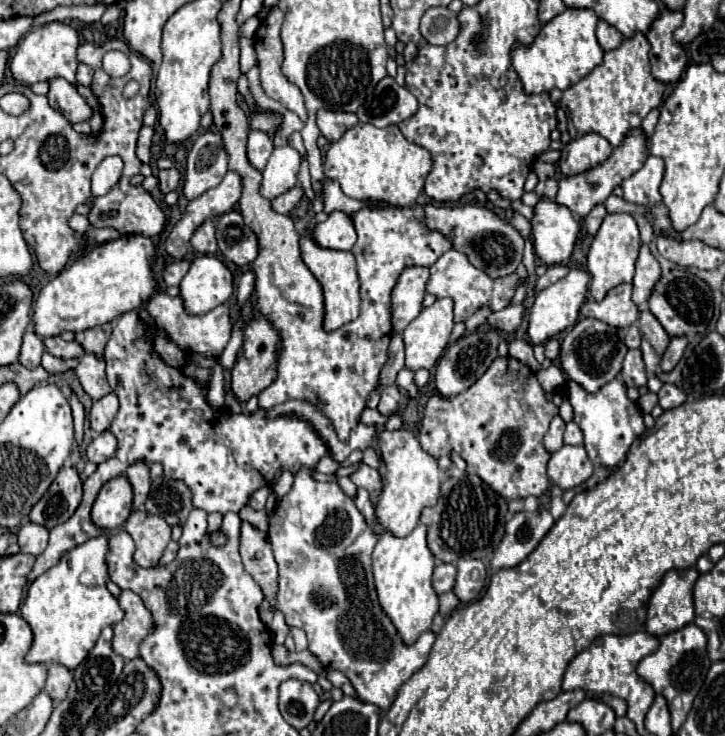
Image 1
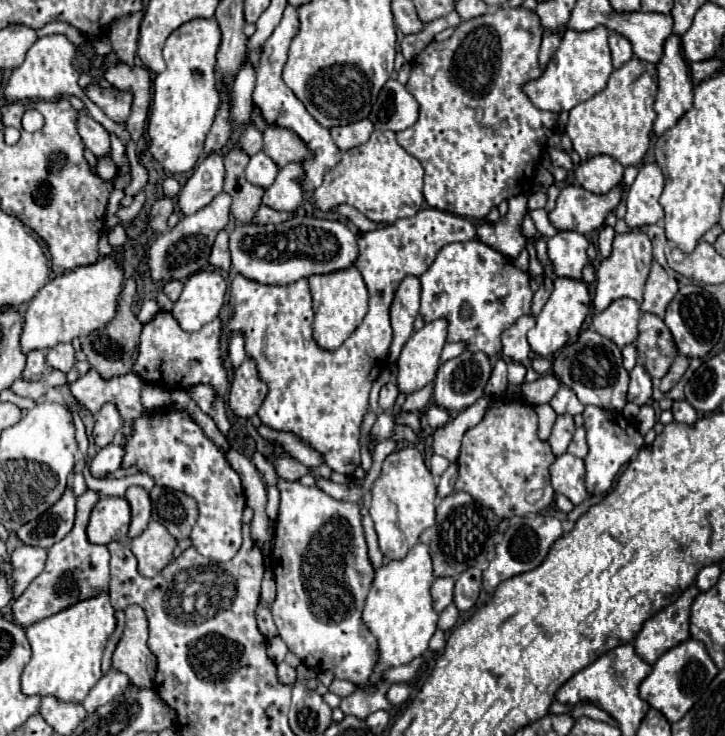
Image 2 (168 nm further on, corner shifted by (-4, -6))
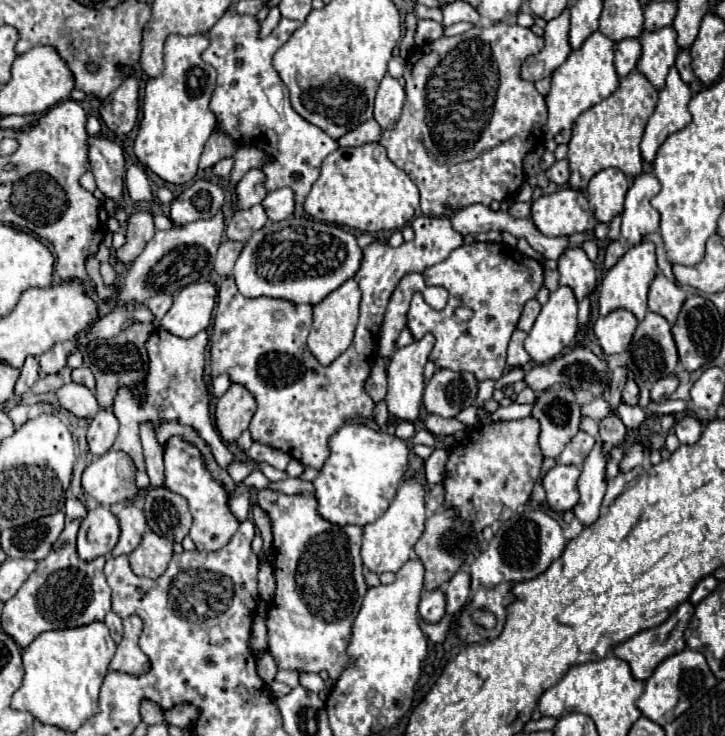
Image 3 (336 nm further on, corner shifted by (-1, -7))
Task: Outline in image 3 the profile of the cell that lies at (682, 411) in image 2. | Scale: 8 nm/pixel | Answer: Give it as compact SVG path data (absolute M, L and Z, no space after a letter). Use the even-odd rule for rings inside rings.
M685 414L685 416L677 418L673 430L675 430L675 436L679 438L681 444L695 444L701 436L701 422L695 416Z

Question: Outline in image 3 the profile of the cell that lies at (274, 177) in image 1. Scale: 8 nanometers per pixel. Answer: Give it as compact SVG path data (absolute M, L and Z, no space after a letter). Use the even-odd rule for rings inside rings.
M281 188L281 190L269 192L267 198L263 200L263 208L265 208L267 216L273 222L289 218L293 214L293 208L295 208L295 200L293 200L291 188Z

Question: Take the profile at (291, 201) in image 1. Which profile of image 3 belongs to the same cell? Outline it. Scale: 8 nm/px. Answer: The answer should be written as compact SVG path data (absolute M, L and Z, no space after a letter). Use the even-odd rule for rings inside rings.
M257 204L253 208L247 210L237 210L231 218L231 222L227 224L227 238L229 240L239 240L239 242L247 242L249 236L253 232L257 232L259 228L263 228L267 224L267 214L263 212L263 206Z

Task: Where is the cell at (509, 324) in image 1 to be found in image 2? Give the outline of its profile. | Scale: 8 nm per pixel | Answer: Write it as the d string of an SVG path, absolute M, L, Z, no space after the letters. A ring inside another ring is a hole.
M524 315L522 319L518 319L518 323L514 323L510 329L504 331L502 335L502 353L506 357L510 357L516 363L522 363L528 359L530 355L530 345L526 341L526 333L534 327L536 319L532 315Z

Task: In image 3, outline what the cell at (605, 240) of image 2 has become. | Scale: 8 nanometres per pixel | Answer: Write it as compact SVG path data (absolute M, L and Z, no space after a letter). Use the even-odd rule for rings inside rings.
M617 240L609 242L609 246L605 248L605 262L603 262L605 268L609 270L623 256L623 252L625 252L625 246L621 242L617 242Z

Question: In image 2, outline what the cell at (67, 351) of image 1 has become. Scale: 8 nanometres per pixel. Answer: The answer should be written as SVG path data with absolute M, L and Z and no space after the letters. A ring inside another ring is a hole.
M60 343L56 347L52 347L48 353L46 353L46 363L52 367L52 369L60 369L64 373L68 373L74 365L74 347L72 343Z

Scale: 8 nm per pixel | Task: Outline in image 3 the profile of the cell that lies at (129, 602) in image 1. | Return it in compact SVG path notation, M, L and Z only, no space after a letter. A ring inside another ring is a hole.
M127 616L123 620L123 640L119 642L115 656L109 662L109 670L141 676L149 670L149 658L139 648L139 636L141 636L141 618L139 616Z

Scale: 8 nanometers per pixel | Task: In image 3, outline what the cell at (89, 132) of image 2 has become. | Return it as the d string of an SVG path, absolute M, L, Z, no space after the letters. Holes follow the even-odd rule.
M89 136L89 164L91 172L95 176L97 188L113 198L121 200L123 194L123 176L125 176L125 160L123 150L113 140L107 140L105 136Z

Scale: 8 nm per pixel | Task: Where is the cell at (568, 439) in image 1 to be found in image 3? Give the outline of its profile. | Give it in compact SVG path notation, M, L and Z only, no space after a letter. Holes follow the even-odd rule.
M577 432L563 448L561 456L557 458L559 464L575 464L575 466L581 466L585 462L585 458L589 456L591 448L595 444L595 438L585 434L585 432Z

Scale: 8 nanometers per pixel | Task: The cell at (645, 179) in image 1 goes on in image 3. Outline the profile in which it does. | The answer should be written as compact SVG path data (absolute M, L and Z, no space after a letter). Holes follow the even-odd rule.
M651 172L639 174L625 196L621 236L633 246L641 238L659 228L659 212L651 206L651 198L659 192L659 180Z

